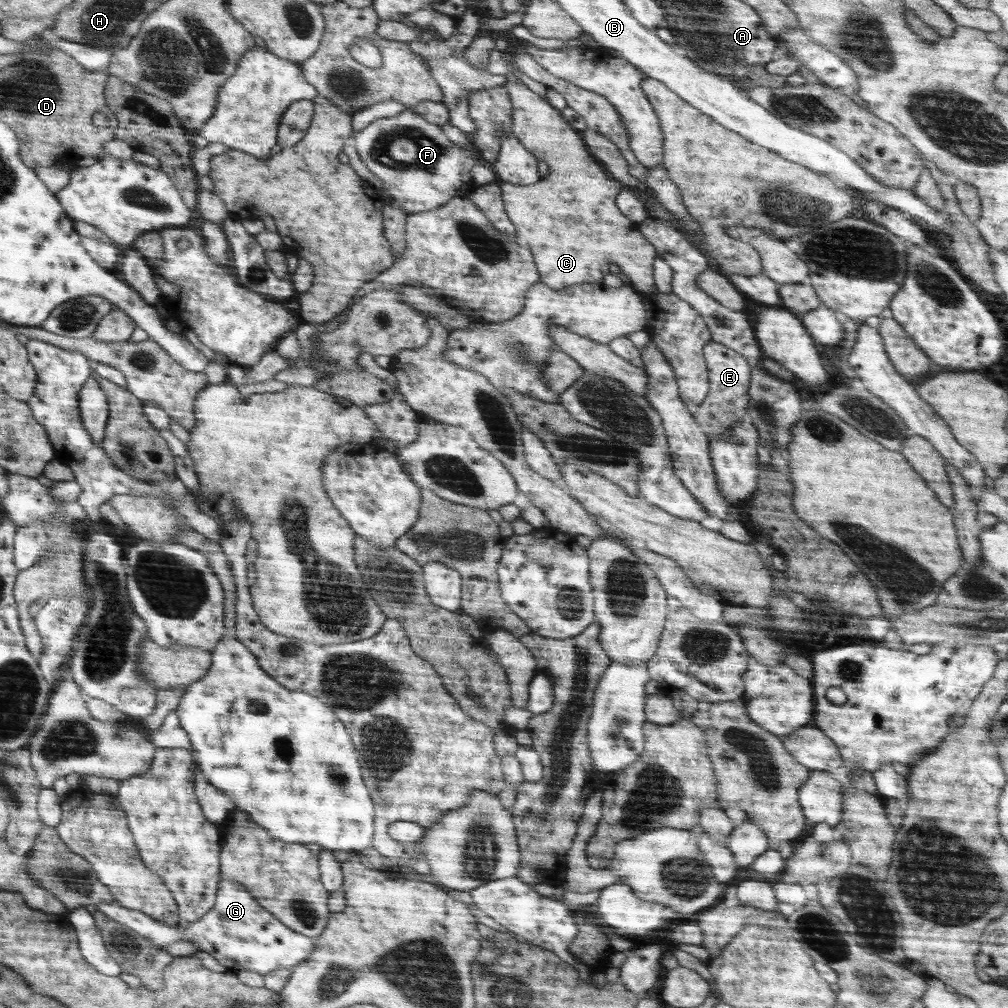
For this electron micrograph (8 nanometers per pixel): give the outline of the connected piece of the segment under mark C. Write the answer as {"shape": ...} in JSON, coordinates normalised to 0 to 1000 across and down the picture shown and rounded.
{"shape":[[[505,73],[502,83],[500,83],[502,89],[505,91],[506,99],[509,100],[509,129],[508,134],[513,136],[515,140],[526,151],[529,151],[533,156],[534,160],[542,160],[545,163],[547,174],[544,177],[538,177],[533,182],[527,184],[513,184],[504,181],[496,181],[497,193],[499,196],[499,201],[501,204],[501,209],[505,214],[505,217],[510,221],[511,232],[513,235],[514,242],[517,242],[519,245],[526,247],[529,251],[530,258],[533,261],[534,270],[537,273],[537,278],[540,282],[545,283],[546,286],[550,288],[556,288],[560,285],[568,284],[568,282],[577,282],[577,281],[595,281],[597,280],[599,274],[605,270],[607,264],[610,262],[615,268],[616,272],[620,273],[623,277],[623,282],[631,287],[635,291],[644,291],[651,287],[650,278],[648,275],[648,260],[651,256],[652,250],[650,249],[649,243],[645,242],[641,235],[634,229],[632,222],[625,218],[624,215],[620,213],[612,205],[611,195],[613,191],[617,188],[617,185],[625,185],[625,172],[624,172],[624,163],[619,158],[616,148],[609,143],[604,136],[599,135],[597,132],[591,131],[583,126],[577,132],[570,129],[567,126],[567,123],[564,123],[557,114],[556,110],[553,110],[549,105],[544,103],[544,100],[537,96],[535,93],[532,93],[529,89],[526,89],[514,76],[510,73]]]}

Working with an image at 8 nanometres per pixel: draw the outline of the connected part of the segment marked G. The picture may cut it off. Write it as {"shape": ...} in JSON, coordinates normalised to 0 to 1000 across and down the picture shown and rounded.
{"shape":[[[219,873],[216,877],[213,898],[198,913],[187,922],[167,919],[153,914],[139,903],[123,901],[116,895],[96,897],[96,903],[114,915],[119,915],[155,938],[168,938],[177,934],[193,935],[199,942],[206,944],[220,958],[232,963],[250,963],[262,968],[275,960],[290,960],[302,954],[313,938],[313,934],[299,926],[292,925],[282,915],[275,913],[269,905],[260,901],[248,883],[236,875]]]}

